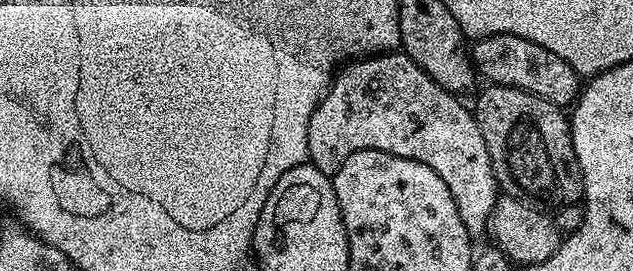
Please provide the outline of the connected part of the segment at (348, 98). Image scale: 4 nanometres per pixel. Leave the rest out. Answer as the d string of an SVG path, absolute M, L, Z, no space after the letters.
M375 53L369 57L355 58L335 74L333 83L312 113L308 125L309 162L332 177L340 165L352 157L352 153L364 149L376 149L396 157L420 161L441 177L444 185L448 185L456 201L460 221L464 221L471 240L478 241L482 234L487 234L490 215L500 198L500 188L488 157L488 145L484 145L484 137L480 133L480 125L474 120L473 110L458 99L461 98L455 92L432 81L432 77L428 77L428 73L405 53Z

